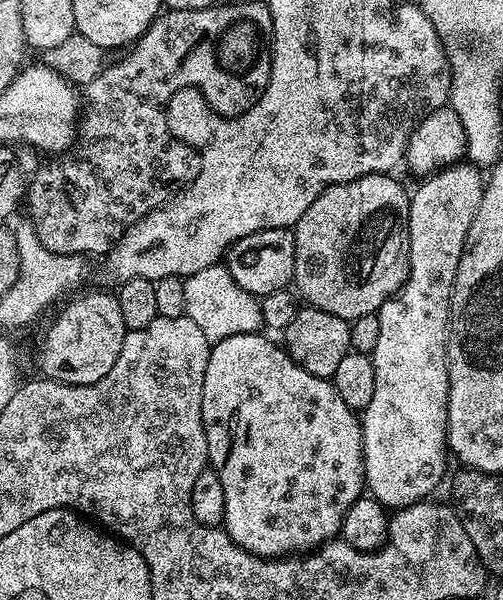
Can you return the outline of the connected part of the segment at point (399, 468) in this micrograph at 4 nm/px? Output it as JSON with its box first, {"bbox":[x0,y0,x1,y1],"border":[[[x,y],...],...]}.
{"bbox":[360,160,486,508],"border":[[[461,160],[455,164],[449,164],[439,170],[434,174],[427,175],[423,179],[424,182],[420,187],[415,191],[414,189],[411,191],[409,200],[408,200],[408,279],[400,285],[400,289],[396,291],[392,297],[386,299],[382,305],[380,305],[380,309],[378,311],[380,316],[380,323],[378,324],[378,344],[374,344],[374,348],[371,352],[371,360],[374,364],[374,397],[370,399],[370,404],[364,411],[362,411],[362,421],[360,423],[360,427],[362,428],[362,436],[364,437],[364,480],[366,483],[366,490],[371,497],[378,499],[381,506],[385,508],[399,508],[401,506],[409,506],[410,504],[414,504],[415,502],[421,502],[424,499],[427,499],[429,496],[435,495],[432,494],[436,490],[436,485],[439,484],[440,481],[444,478],[444,454],[446,458],[446,447],[448,445],[448,433],[446,432],[446,420],[448,419],[448,351],[446,349],[446,343],[448,341],[448,337],[450,335],[450,315],[452,312],[452,289],[454,288],[454,280],[456,279],[456,273],[458,272],[458,264],[462,260],[462,252],[464,251],[464,245],[466,244],[466,236],[470,232],[470,224],[474,220],[474,216],[478,212],[478,204],[482,200],[482,196],[484,195],[484,184],[486,178],[483,173],[477,167],[469,164],[467,161]]]}

